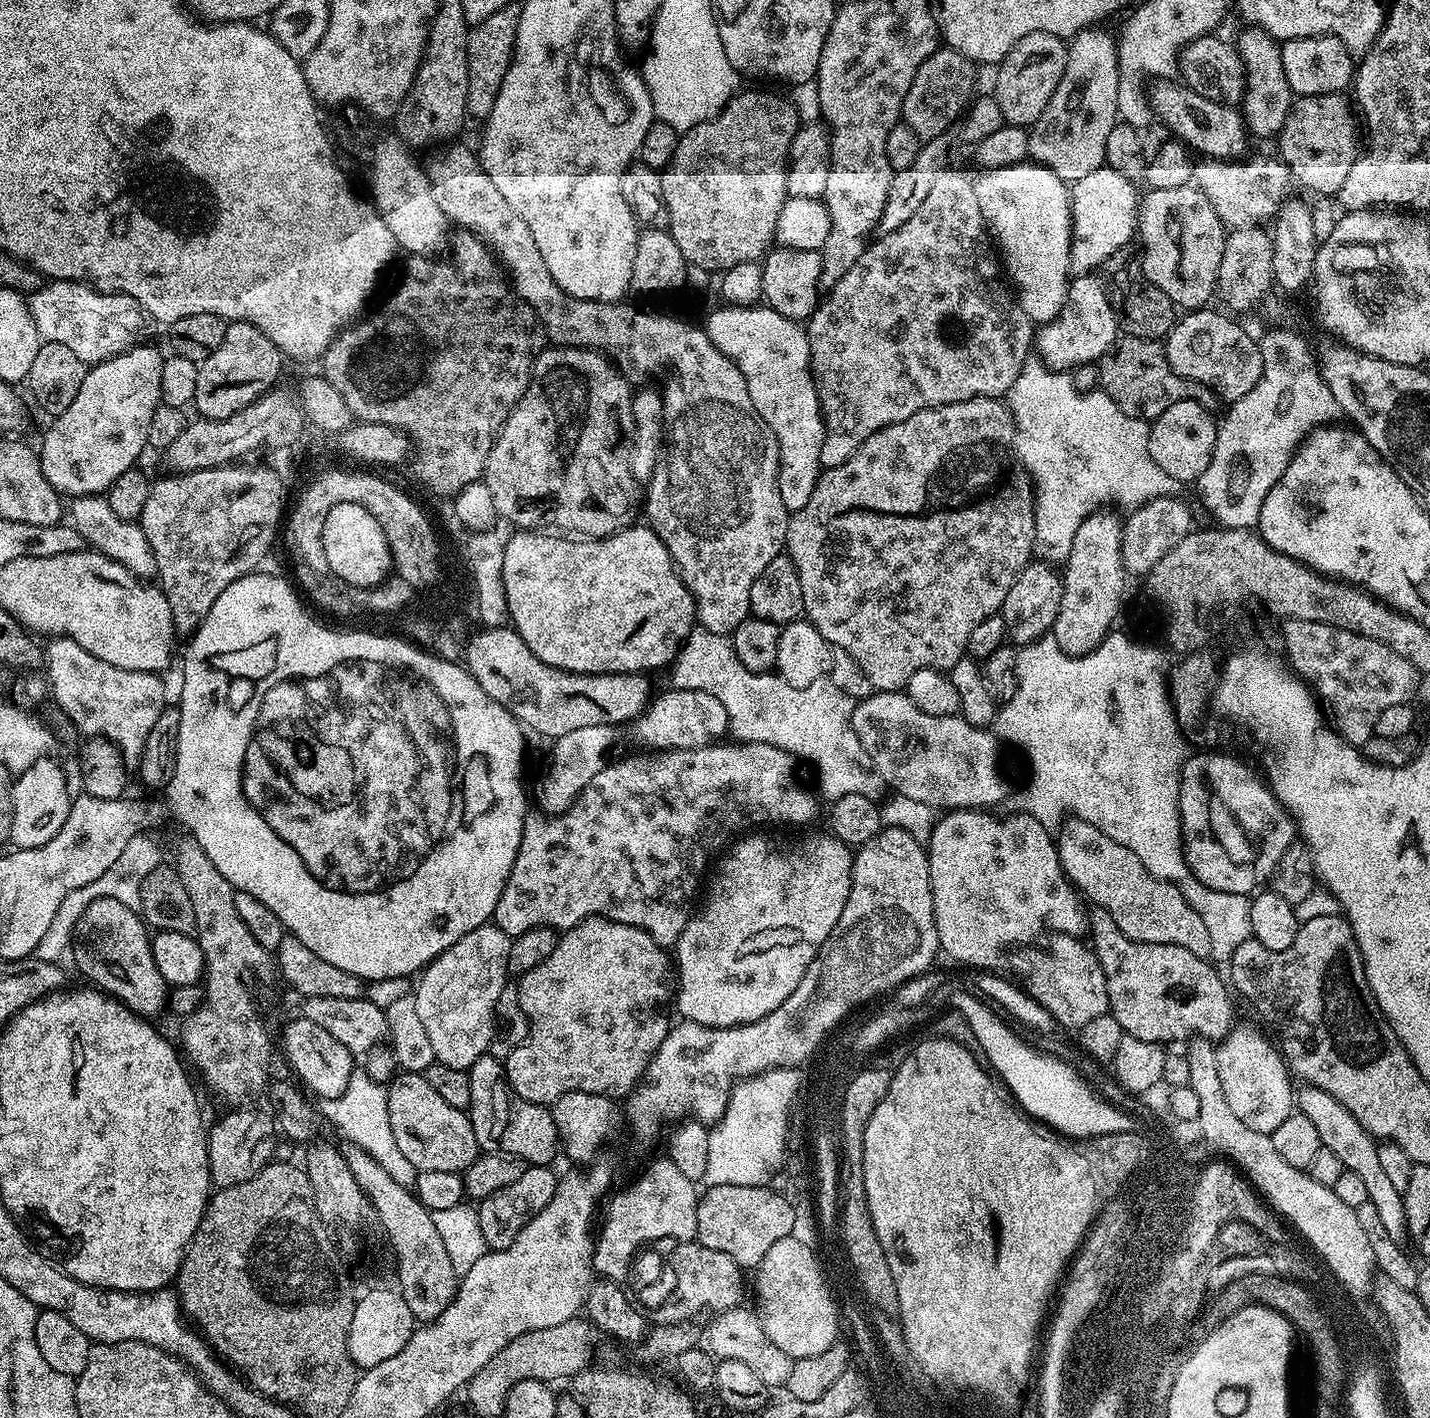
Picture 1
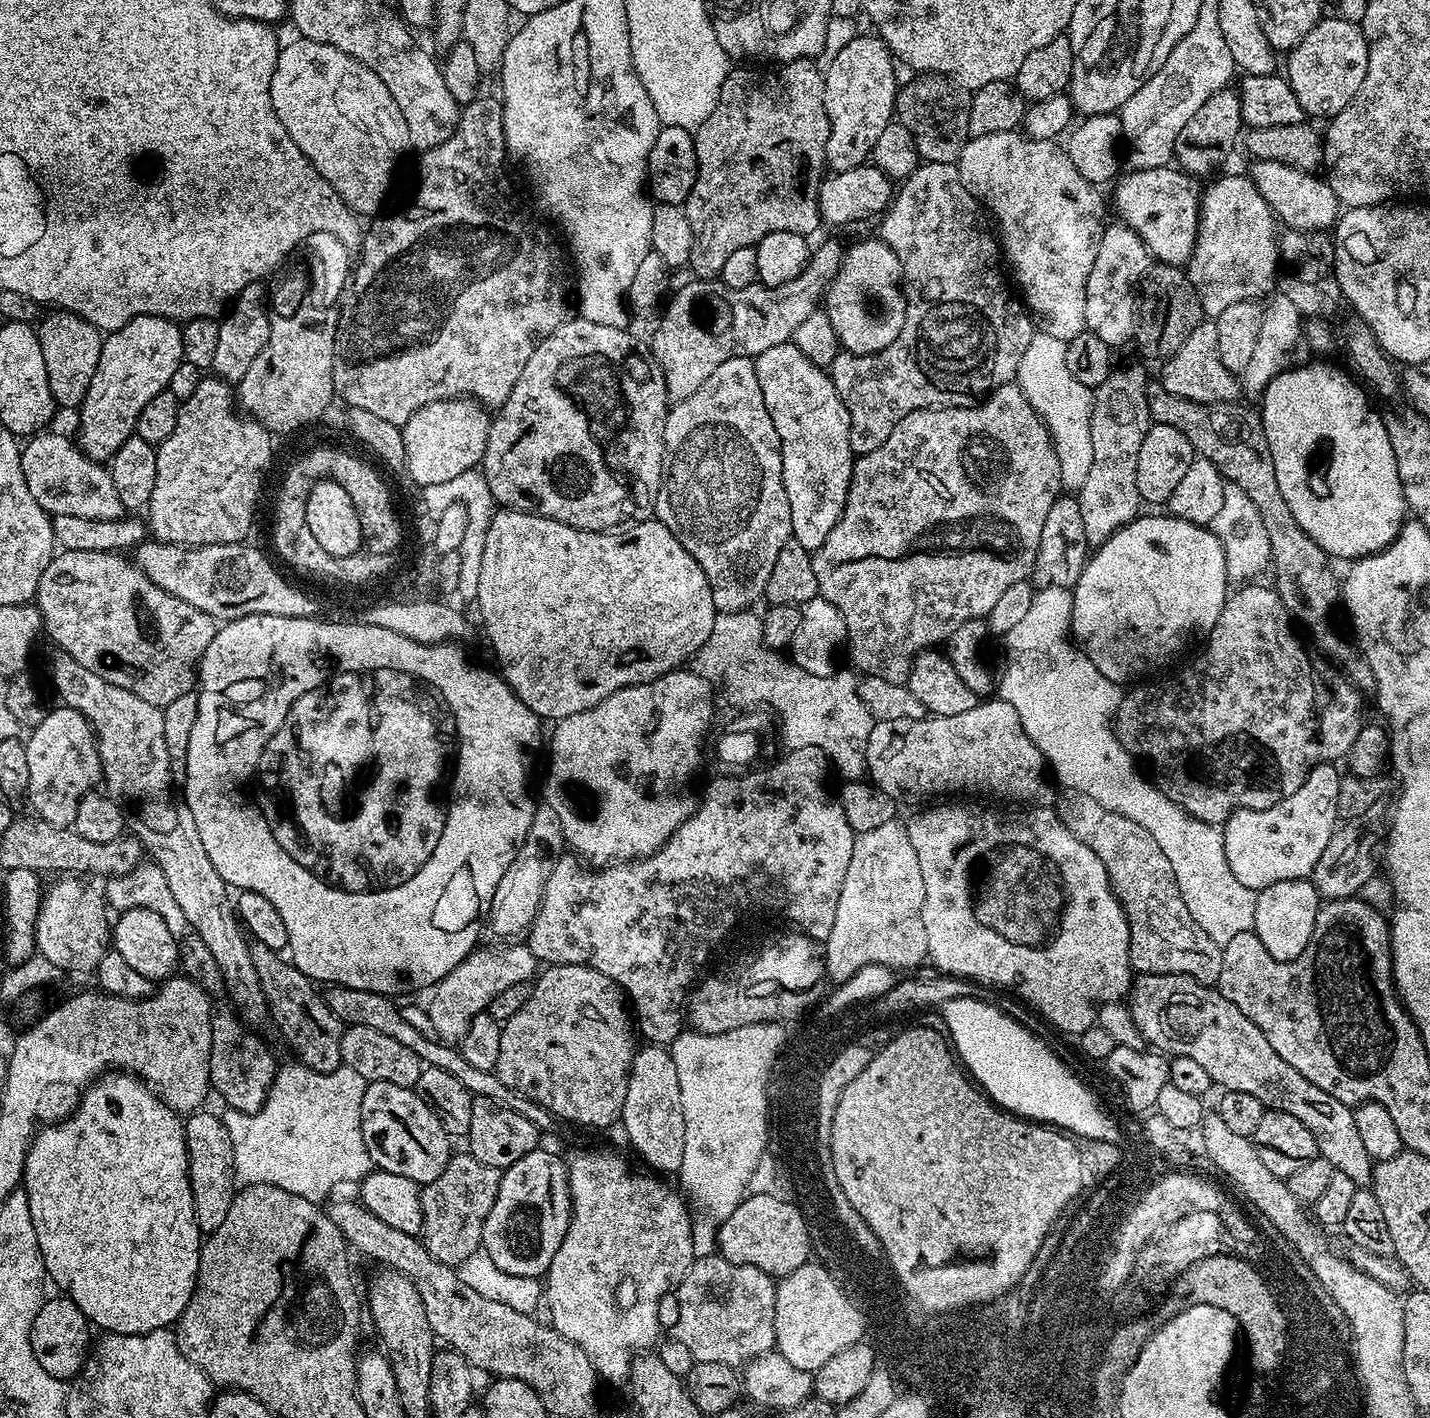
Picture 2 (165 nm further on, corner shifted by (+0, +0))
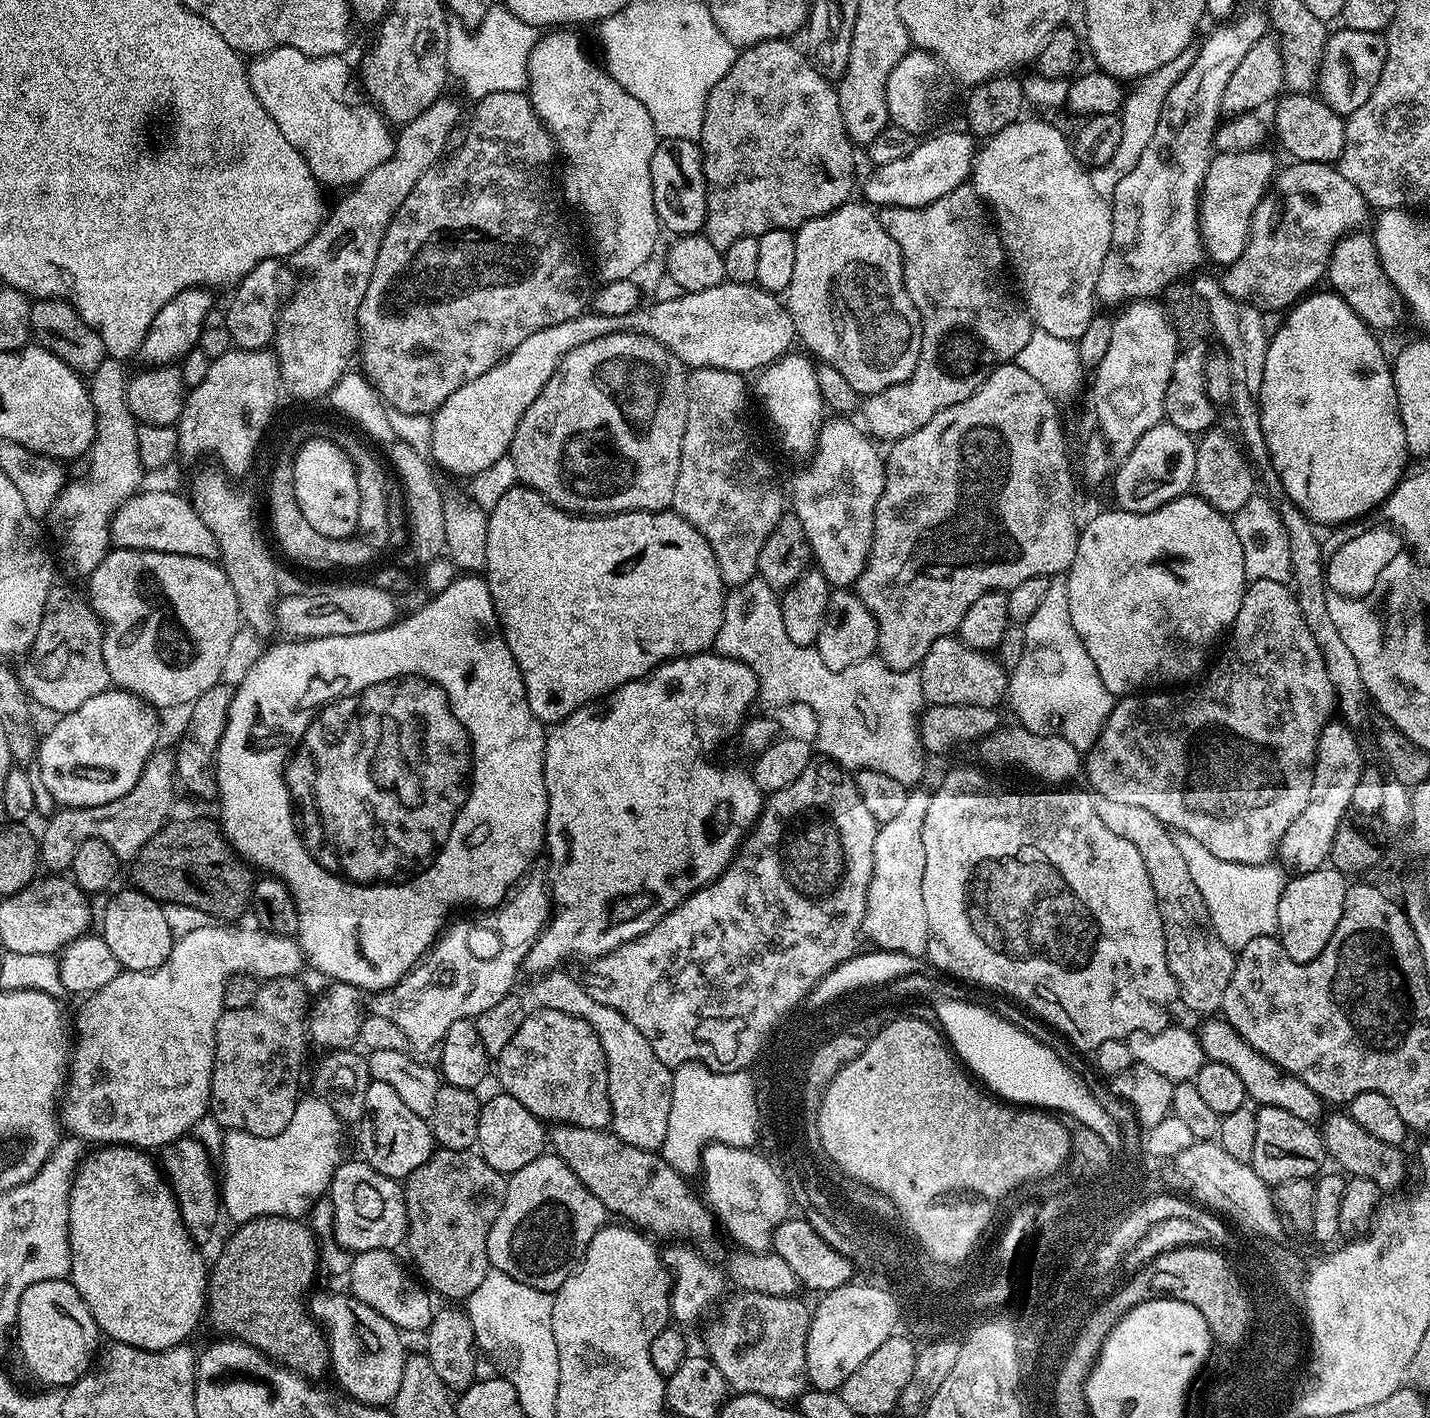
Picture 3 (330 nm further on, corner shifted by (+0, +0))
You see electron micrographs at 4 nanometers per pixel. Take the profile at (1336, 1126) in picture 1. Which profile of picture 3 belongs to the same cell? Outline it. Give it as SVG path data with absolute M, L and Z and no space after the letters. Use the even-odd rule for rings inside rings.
M1208 1018L1205 1020L1208 1021L1201 1028L1198 1028L1200 1045L1205 1057L1214 1062L1222 1062L1222 1066L1230 1066L1230 1070L1234 1070L1238 1074L1238 1078L1242 1078L1242 1086L1249 1101L1257 1100L1255 1103L1260 1106L1278 1106L1282 1110L1290 1110L1290 1114L1305 1118L1313 1118L1312 1116L1316 1115L1319 1117L1325 1111L1325 1101L1321 1100L1318 1094L1314 1094L1314 1090L1310 1090L1310 1086L1306 1086L1295 1076L1289 1076L1281 1072L1277 1064L1255 1052L1228 1025L1227 1020L1223 1018Z

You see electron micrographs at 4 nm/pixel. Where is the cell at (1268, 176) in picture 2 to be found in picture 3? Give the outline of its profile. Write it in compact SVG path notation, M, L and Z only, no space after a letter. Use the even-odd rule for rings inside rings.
M1358 230L1339 240L1328 260L1326 280L1332 283L1329 284L1331 291L1337 292L1362 317L1364 323L1377 333L1383 334L1398 327L1400 319L1406 316L1406 305L1396 293L1390 278L1386 278L1376 253L1376 244L1367 231Z

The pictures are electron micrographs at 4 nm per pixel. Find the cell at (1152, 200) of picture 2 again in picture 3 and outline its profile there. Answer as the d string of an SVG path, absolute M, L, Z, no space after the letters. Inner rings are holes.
M1267 147L1252 148L1249 152L1216 152L1204 175L1204 187L1200 190L1200 239L1207 259L1219 266L1233 264L1248 245L1248 233L1252 230L1252 215L1262 202L1264 193L1272 186L1278 171L1278 163L1267 152Z

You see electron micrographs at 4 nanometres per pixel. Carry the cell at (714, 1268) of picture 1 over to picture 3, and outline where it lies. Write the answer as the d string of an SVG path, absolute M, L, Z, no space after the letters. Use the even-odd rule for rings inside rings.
M761 1292L743 1293L724 1310L728 1330L712 1330L706 1336L706 1354L721 1371L729 1389L737 1395L746 1393L790 1402L802 1396L809 1385L806 1370L806 1338L812 1321L811 1309L799 1297L764 1295Z

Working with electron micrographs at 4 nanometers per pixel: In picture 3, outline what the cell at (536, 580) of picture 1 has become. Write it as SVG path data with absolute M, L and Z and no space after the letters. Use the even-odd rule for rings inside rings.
M515 486L502 495L498 504L494 506L491 512L487 513L488 529L486 530L486 558L483 568L483 575L488 581L488 589L492 595L492 601L496 607L496 616L500 619L500 629L504 631L506 642L510 646L510 654L514 658L514 662L518 662L518 670L524 679L526 686L526 698L530 702L530 710L538 717L541 724L551 726L559 724L570 714L574 714L584 704L591 704L599 701L601 698L621 688L623 684L629 684L631 680L643 680L649 672L659 668L660 665L668 663L669 660L676 660L679 656L694 656L697 652L707 652L715 645L718 638L718 630L722 626L722 618L724 617L724 598L726 595L726 585L722 574L718 570L718 562L714 558L714 550L710 546L710 542L706 542L706 538L702 538L702 534L698 534L698 530L694 526L690 526L690 522L686 522L679 516L675 510L665 510L662 512L614 512L603 516L593 516L585 518L579 514L571 512L563 512L560 508L554 507L545 496L540 496L532 488L523 486Z

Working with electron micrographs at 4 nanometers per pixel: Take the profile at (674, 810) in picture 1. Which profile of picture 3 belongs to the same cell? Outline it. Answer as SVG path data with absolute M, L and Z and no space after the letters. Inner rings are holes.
M810 763L792 785L771 793L765 799L760 819L745 836L744 843L729 862L728 868L713 884L699 888L693 895L687 896L673 912L663 916L659 924L655 924L637 940L623 944L610 954L596 957L590 964L592 972L582 976L582 983L589 994L602 1002L602 1006L618 1010L618 1014L622 1014L626 1022L633 1024L638 1029L638 1034L642 1034L642 1038L650 1042L650 1050L654 1050L654 1054L658 1054L660 1061L668 1068L679 1068L688 1061L689 1055L704 1057L704 1060L717 1068L736 1068L737 1065L744 1064L759 1049L761 1037L768 1032L768 1024L773 1024L789 1005L796 1004L805 989L816 986L836 967L857 954L856 939L861 939L864 926L866 898L874 870L874 842L878 825L874 814L866 810L856 789L855 779L839 764L823 763Z

